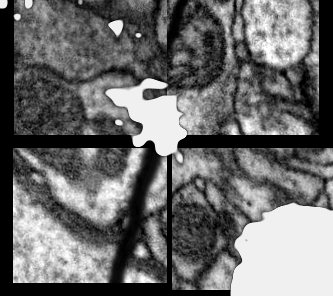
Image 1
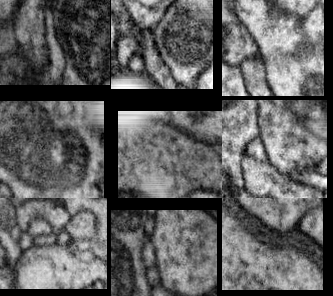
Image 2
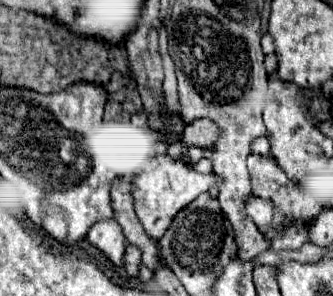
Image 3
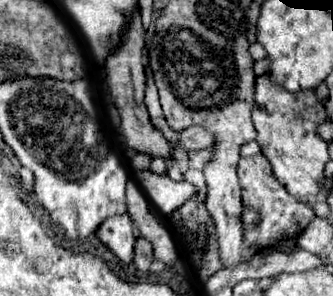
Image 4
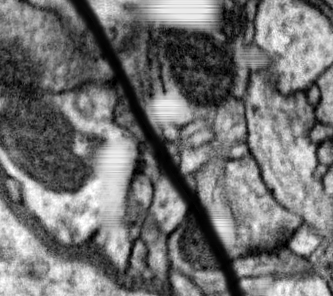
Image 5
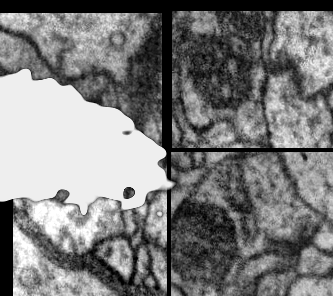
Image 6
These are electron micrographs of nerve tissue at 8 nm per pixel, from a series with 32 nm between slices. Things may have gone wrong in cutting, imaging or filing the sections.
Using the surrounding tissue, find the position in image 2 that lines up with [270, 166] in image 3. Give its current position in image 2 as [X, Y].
[263, 167]

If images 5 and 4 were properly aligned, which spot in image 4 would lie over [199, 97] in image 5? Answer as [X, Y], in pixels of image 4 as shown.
[196, 102]

